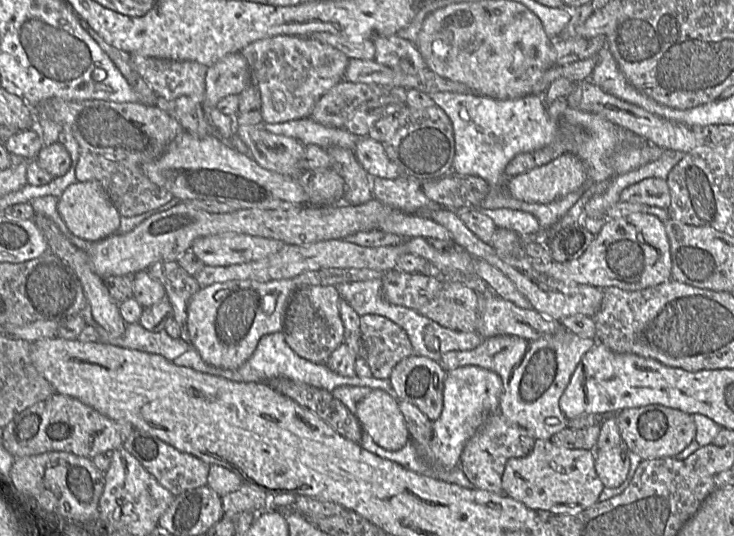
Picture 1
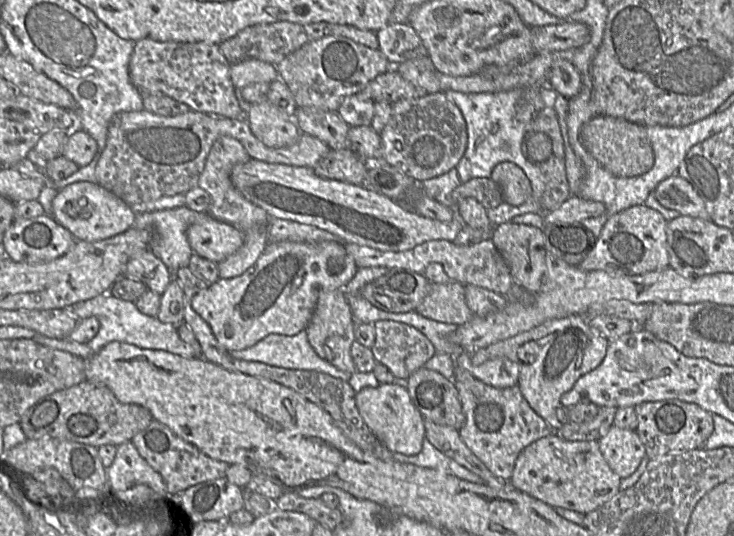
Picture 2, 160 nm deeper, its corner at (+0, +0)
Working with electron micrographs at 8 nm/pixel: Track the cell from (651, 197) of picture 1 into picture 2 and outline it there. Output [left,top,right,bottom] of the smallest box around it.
[654,174,711,220]

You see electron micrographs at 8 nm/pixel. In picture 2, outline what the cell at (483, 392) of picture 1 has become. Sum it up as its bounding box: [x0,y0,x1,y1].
[454,352,519,389]

